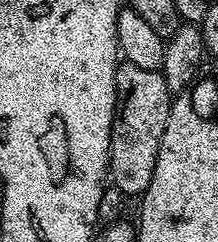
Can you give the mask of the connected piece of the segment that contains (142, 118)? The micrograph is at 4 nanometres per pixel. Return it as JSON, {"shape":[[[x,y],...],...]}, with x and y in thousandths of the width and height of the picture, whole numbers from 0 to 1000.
{"shape":[[[569,252],[537,264],[532,277],[532,471],[514,496],[514,587],[505,591],[505,624],[495,628],[495,707],[505,748],[537,764],[569,798],[624,798],[651,806],[688,773],[688,736],[706,723],[706,674],[725,674],[725,591],[743,591],[743,541],[761,541],[761,492],[780,475],[780,442],[798,413],[794,388],[775,384],[752,314],[711,285],[674,285],[670,277],[615,277],[615,260]]]}

